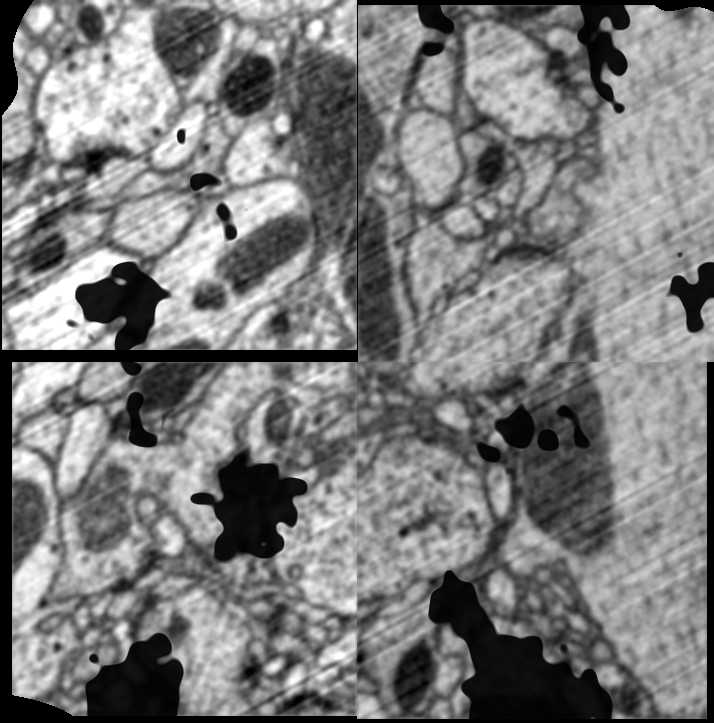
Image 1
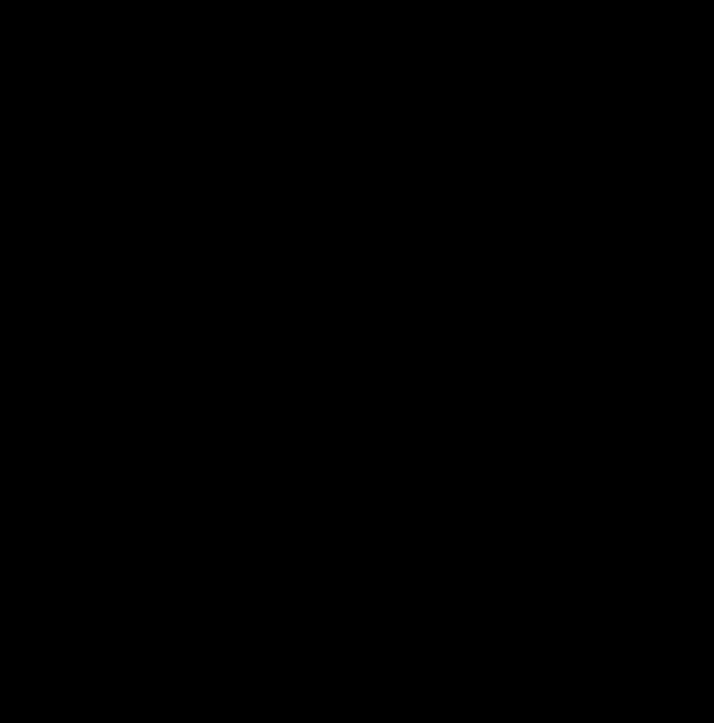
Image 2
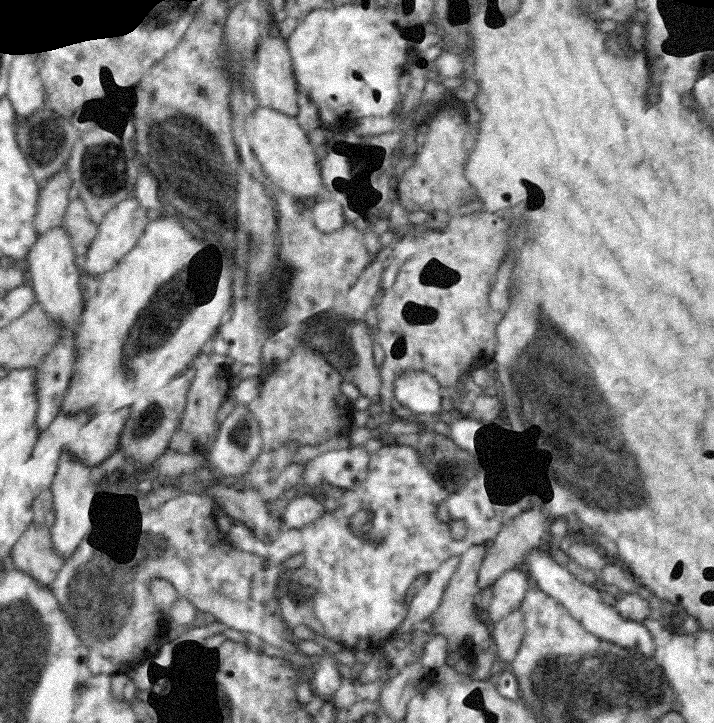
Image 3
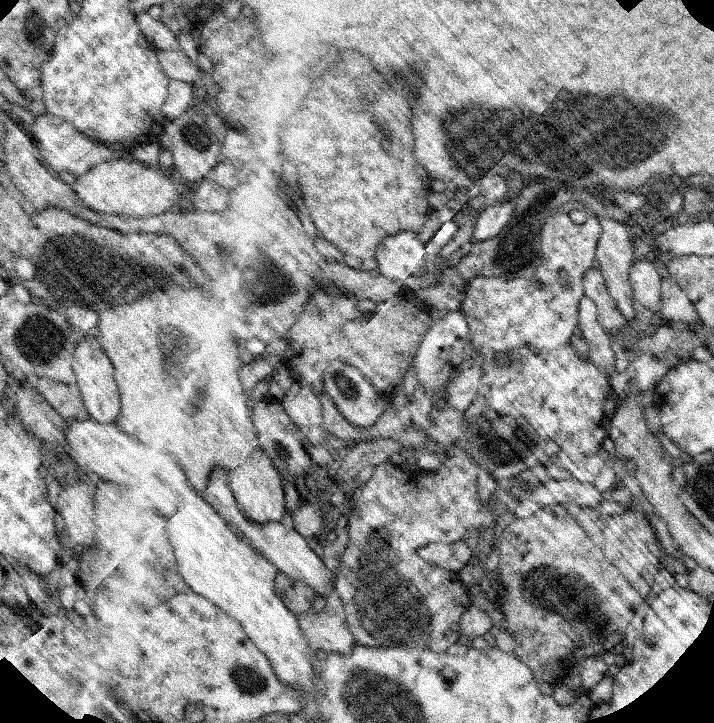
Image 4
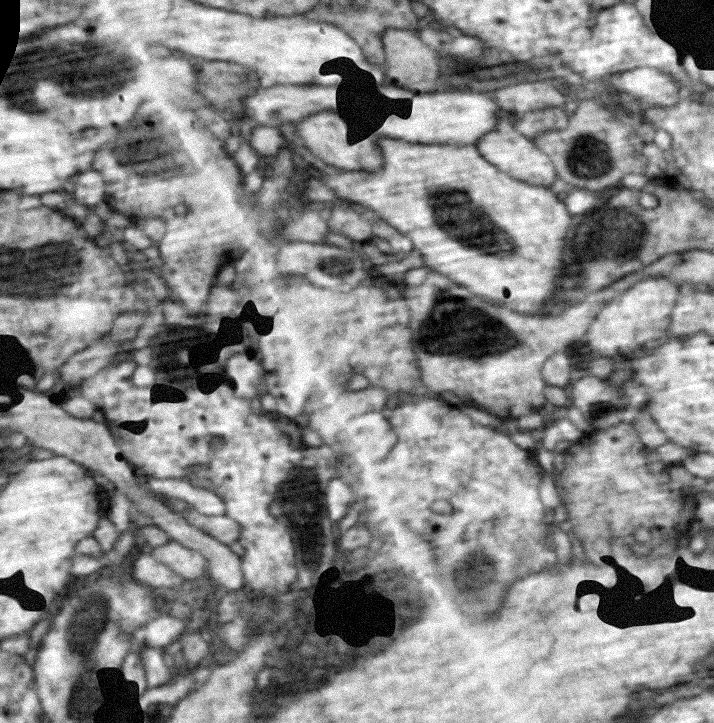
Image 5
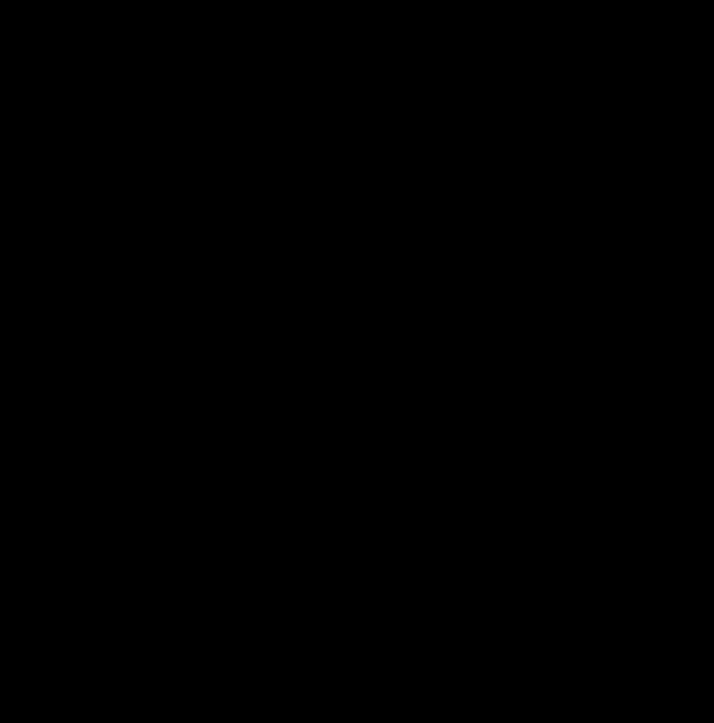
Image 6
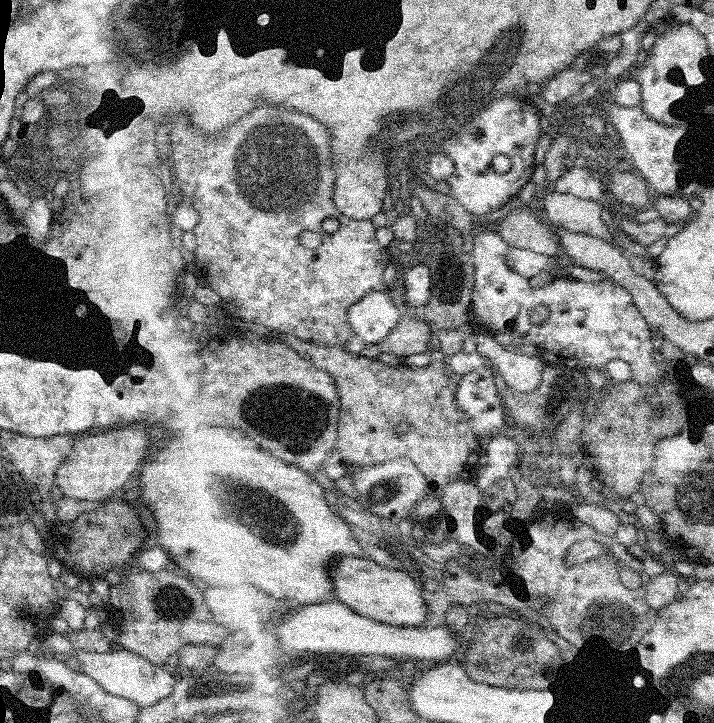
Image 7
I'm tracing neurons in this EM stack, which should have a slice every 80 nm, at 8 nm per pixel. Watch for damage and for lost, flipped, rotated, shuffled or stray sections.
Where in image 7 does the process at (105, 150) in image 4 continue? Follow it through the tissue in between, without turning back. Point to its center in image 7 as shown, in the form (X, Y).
(37, 459)

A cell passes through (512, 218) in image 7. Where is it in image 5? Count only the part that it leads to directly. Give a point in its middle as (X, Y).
(220, 526)

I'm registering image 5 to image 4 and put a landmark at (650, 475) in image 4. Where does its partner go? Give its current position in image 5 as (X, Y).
(50, 420)

